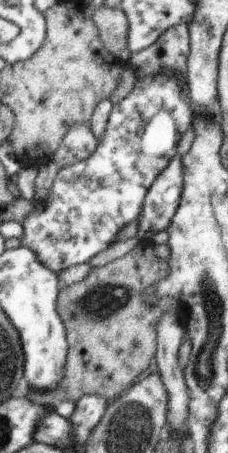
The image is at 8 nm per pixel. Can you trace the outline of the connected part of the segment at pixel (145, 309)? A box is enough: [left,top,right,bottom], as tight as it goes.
[27,242,179,409]

